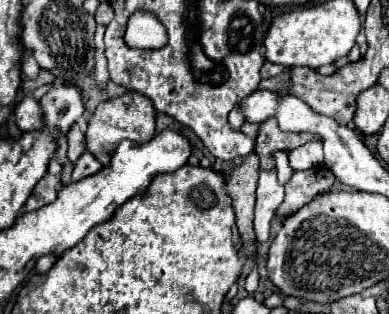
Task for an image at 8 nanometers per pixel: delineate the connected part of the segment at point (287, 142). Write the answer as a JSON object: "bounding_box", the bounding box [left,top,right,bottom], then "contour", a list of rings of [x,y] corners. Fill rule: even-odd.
{"bounding_box":[254,120,322,170],"contour":[[[266,120],[266,124],[260,124],[254,150],[260,156],[260,166],[264,170],[272,170],[274,168],[274,160],[272,160],[274,150],[290,152],[310,140],[322,140],[322,138],[314,136],[312,132],[282,132],[278,128],[278,124],[274,124],[274,120]]]}

